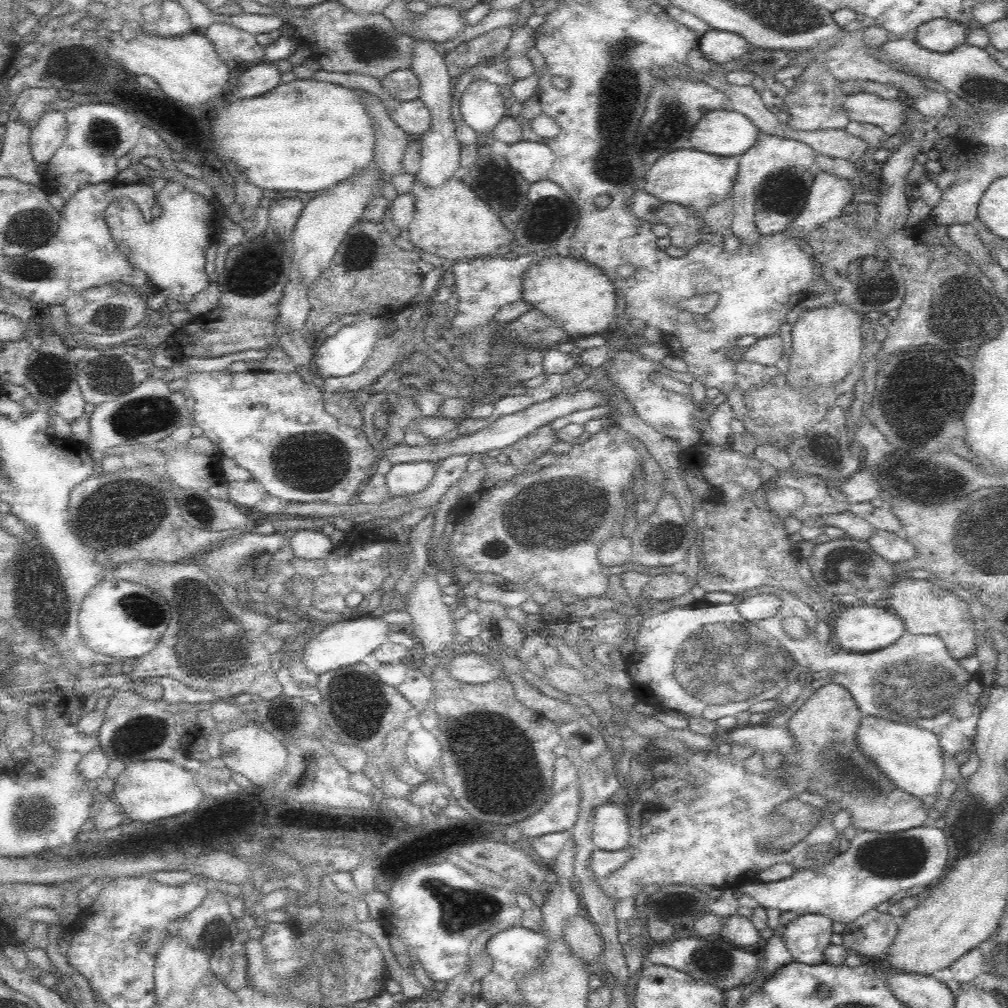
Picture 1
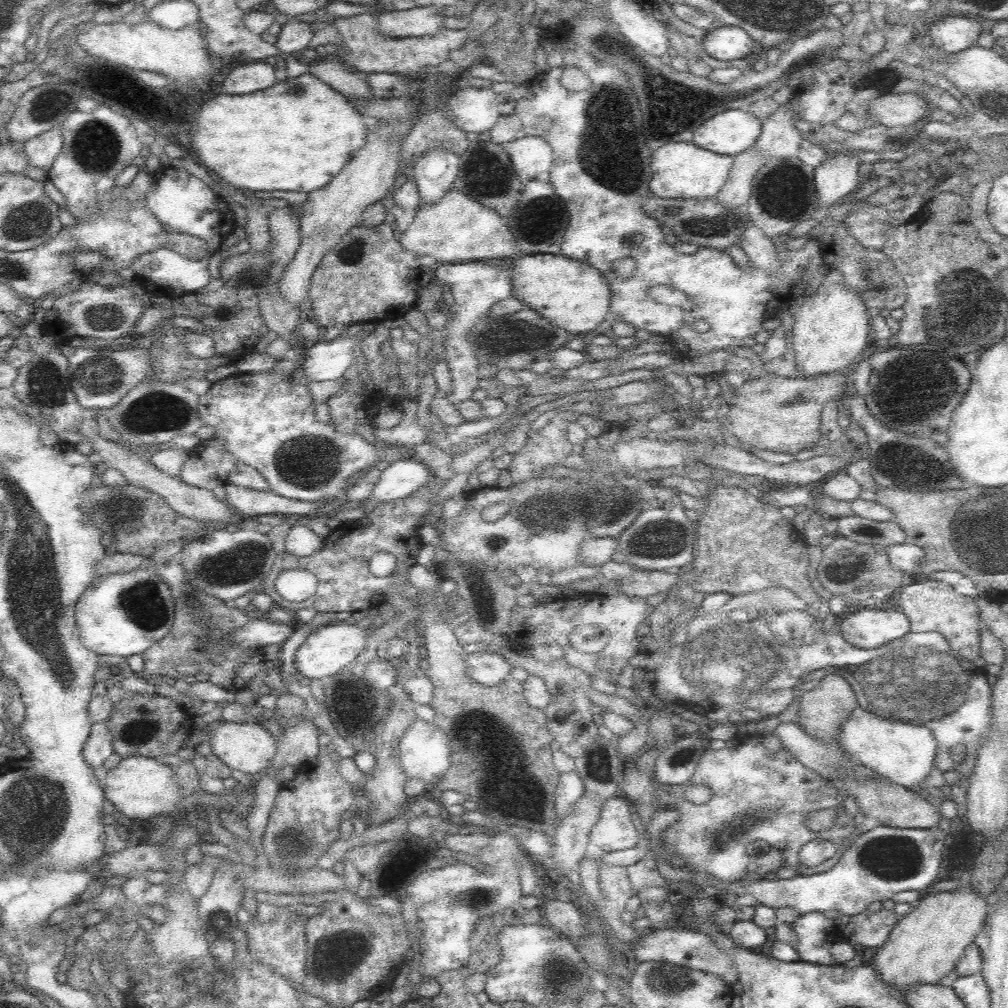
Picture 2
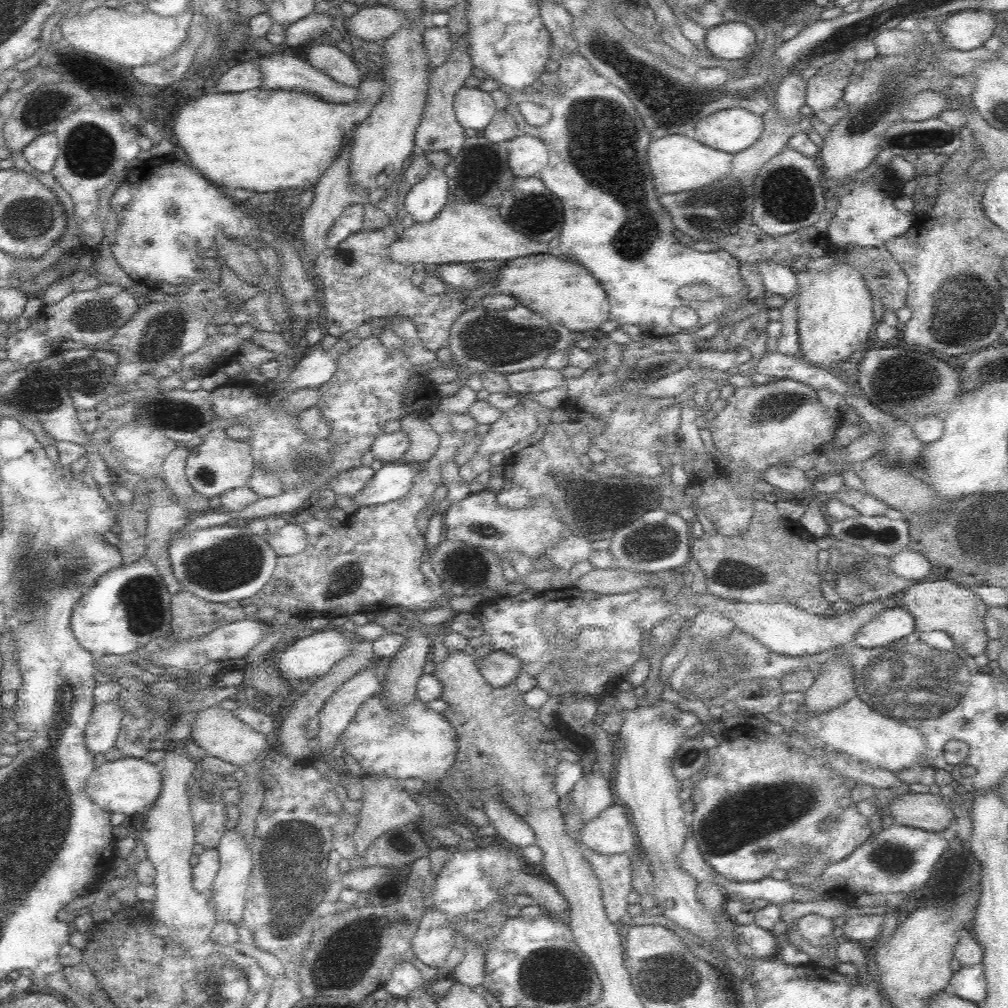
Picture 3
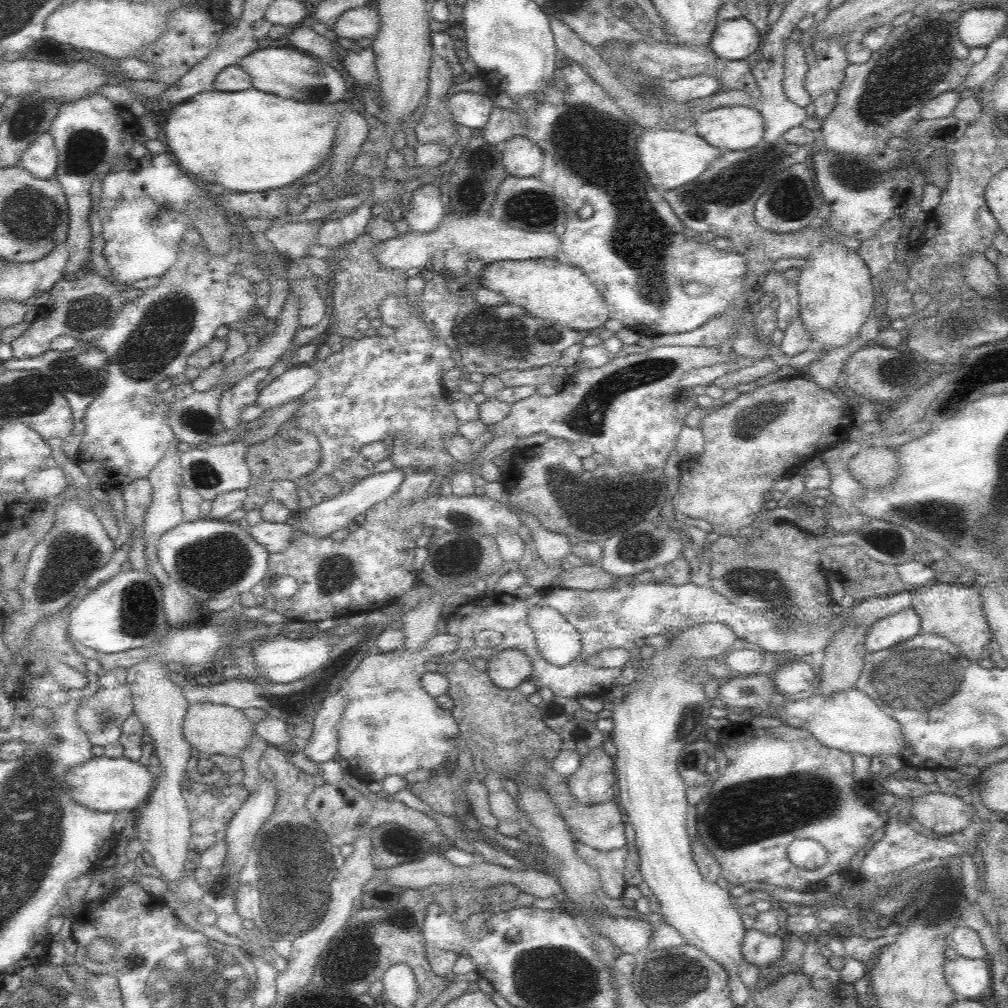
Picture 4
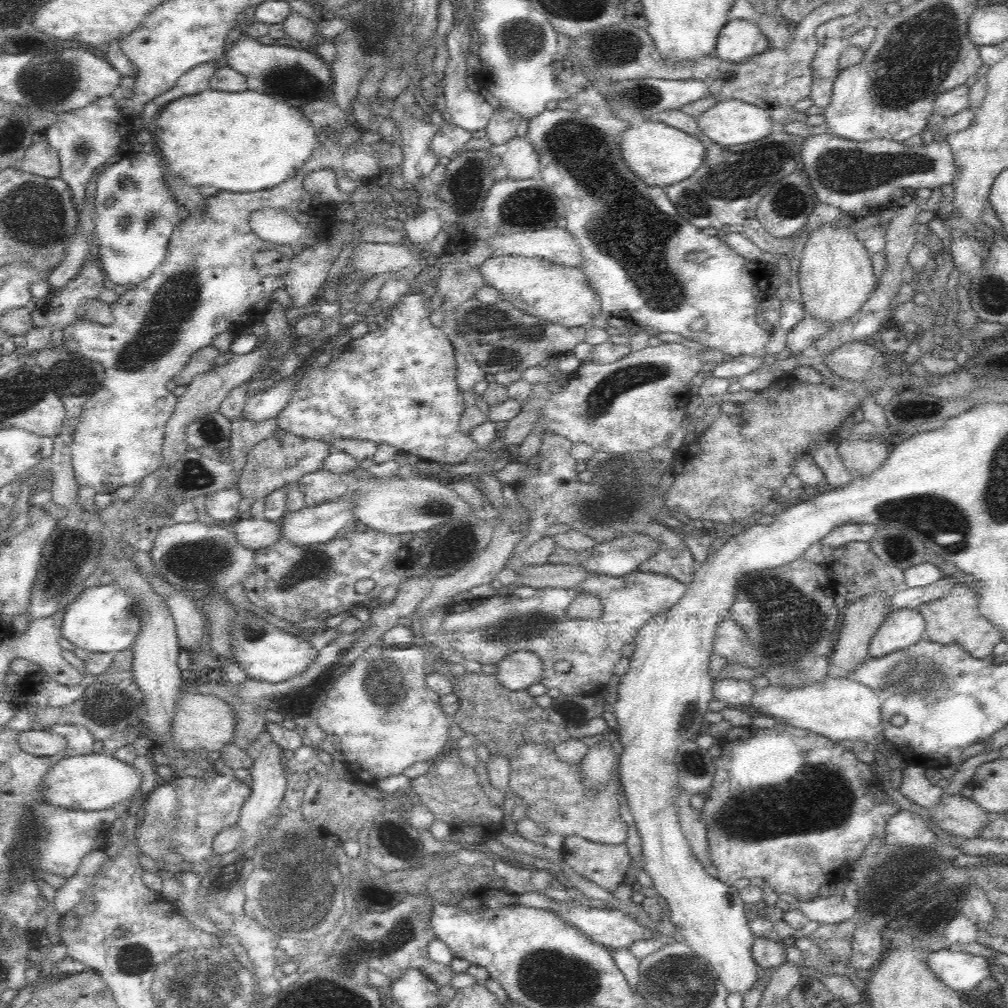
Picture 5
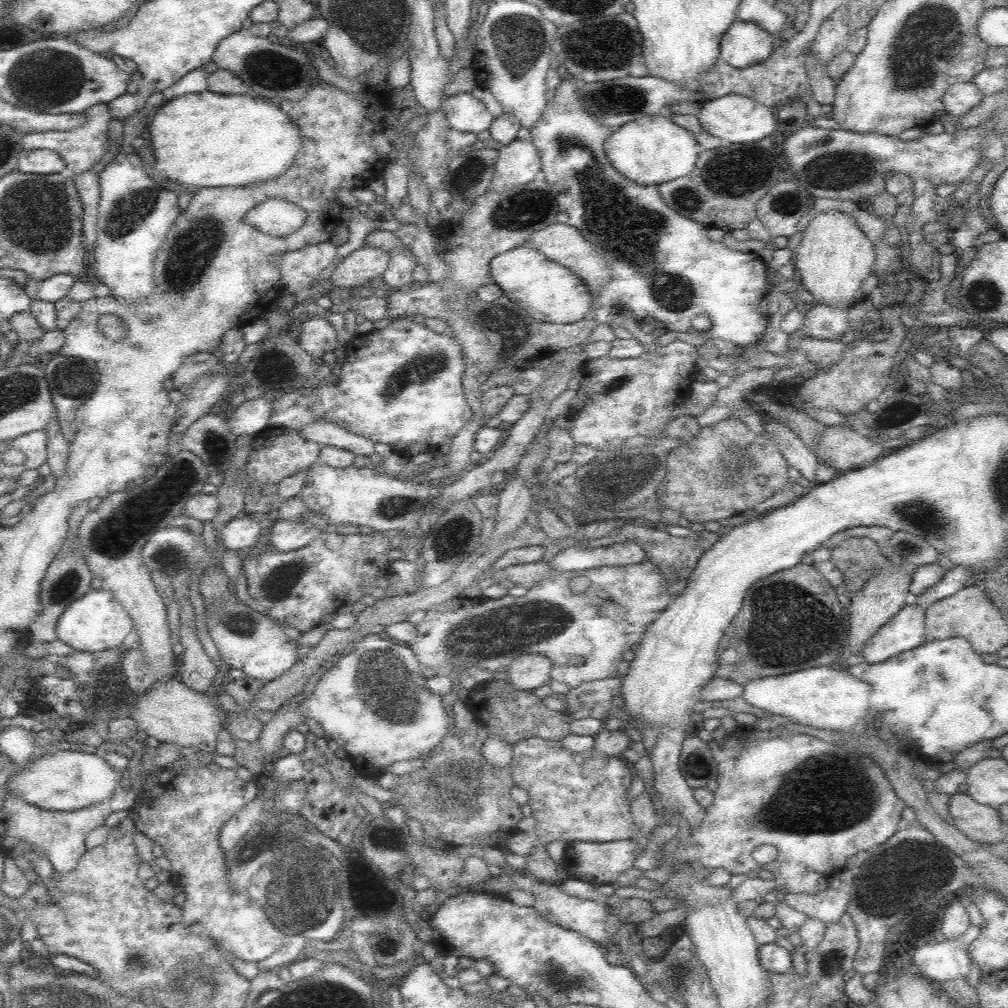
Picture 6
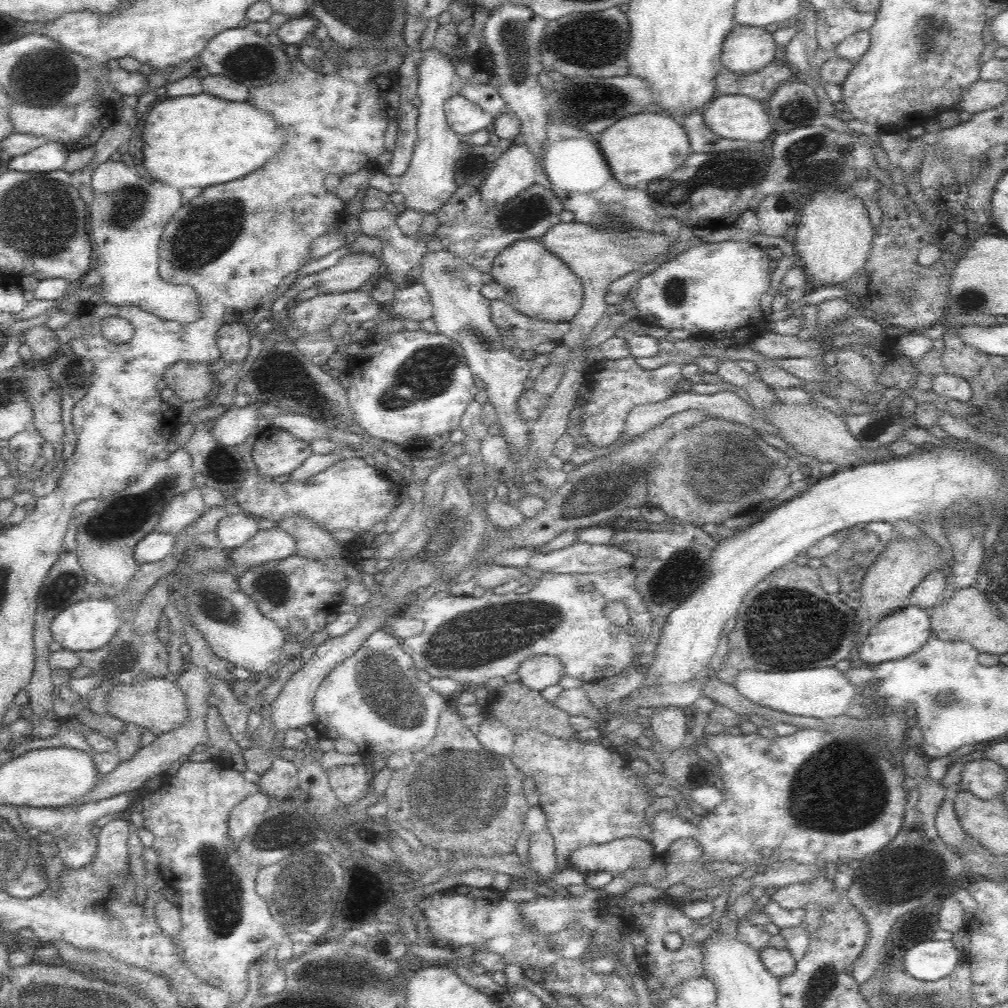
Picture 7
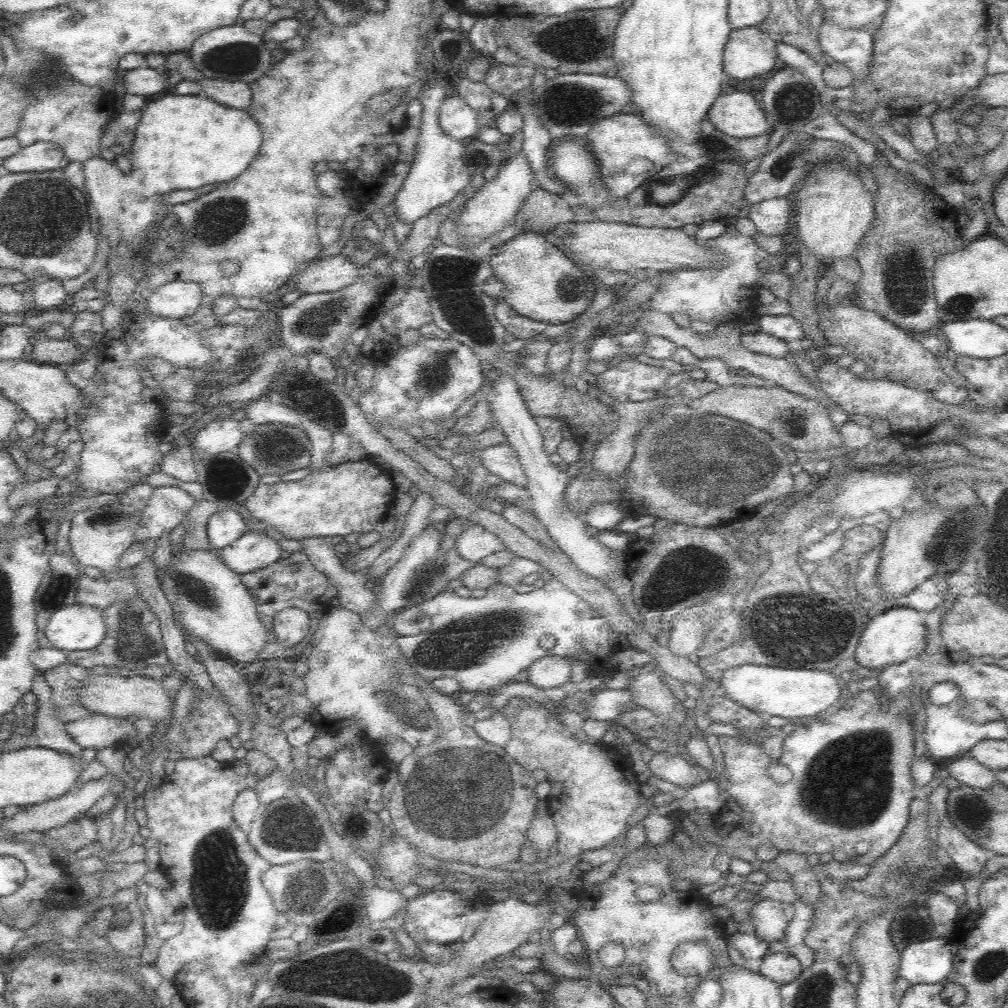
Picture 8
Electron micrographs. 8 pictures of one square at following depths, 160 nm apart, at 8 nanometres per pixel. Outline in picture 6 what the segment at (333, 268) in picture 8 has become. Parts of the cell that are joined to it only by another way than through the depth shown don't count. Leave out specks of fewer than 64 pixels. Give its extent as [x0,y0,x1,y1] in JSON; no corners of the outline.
[329,246,390,290]

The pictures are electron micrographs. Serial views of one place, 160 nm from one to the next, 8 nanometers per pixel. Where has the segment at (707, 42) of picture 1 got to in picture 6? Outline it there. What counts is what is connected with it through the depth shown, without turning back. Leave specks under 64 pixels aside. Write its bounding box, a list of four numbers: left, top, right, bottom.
[720,21,774,68]

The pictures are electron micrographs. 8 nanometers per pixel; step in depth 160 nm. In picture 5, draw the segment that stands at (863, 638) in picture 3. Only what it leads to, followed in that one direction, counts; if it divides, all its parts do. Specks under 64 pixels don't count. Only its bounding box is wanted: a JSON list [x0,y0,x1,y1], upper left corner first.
[868,609,925,657]

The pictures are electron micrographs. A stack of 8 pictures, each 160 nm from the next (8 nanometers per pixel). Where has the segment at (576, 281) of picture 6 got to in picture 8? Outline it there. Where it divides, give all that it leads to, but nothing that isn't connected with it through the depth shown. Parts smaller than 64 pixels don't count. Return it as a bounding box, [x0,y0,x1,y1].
[489,232,599,324]

